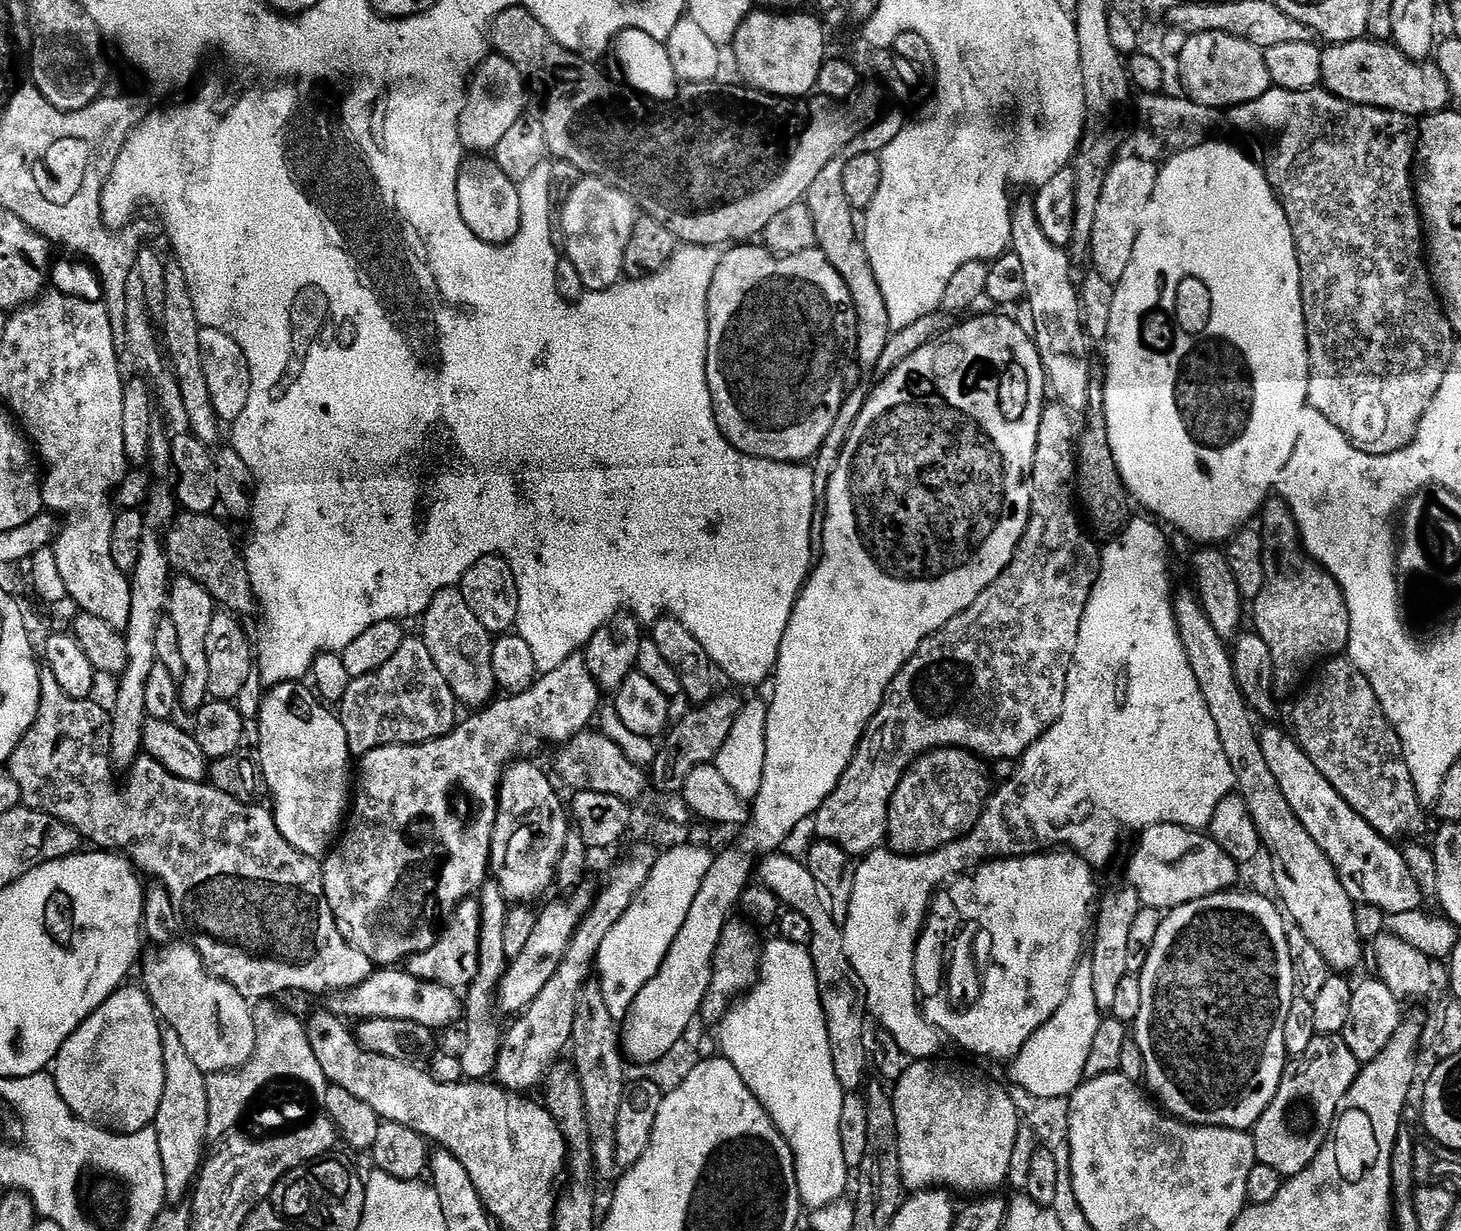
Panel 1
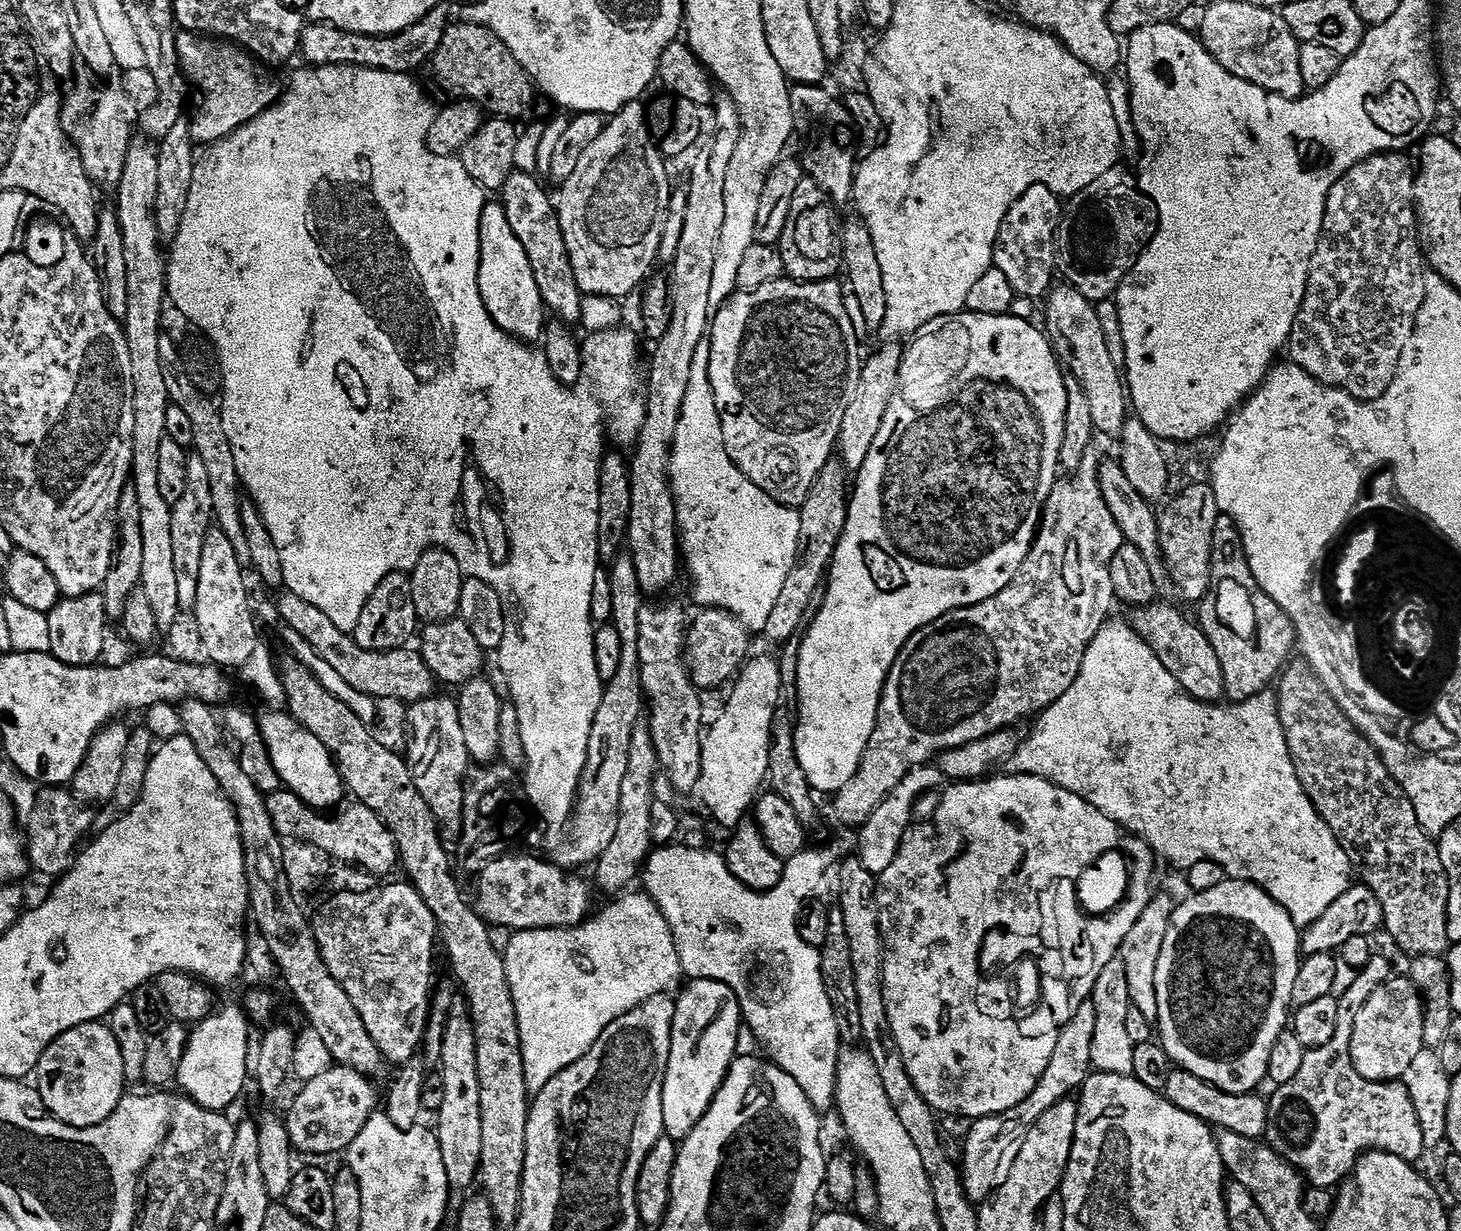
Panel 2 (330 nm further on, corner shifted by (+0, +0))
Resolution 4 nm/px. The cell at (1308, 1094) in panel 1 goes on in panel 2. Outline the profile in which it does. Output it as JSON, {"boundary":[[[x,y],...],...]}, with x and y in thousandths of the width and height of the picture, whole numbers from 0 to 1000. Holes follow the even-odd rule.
{"boundary":[[[945,775],[940,776],[939,780],[934,786],[927,790],[924,804],[916,812],[916,833],[913,836],[913,843],[908,846],[908,850],[893,854],[891,866],[883,879],[875,881],[873,888],[868,894],[868,918],[867,928],[882,946],[885,946],[887,951],[899,965],[914,966],[925,955],[929,942],[934,936],[951,936],[957,941],[969,944],[976,936],[973,928],[973,915],[971,915],[971,905],[968,905],[968,895],[965,895],[965,889],[960,879],[945,879],[936,877],[927,869],[924,859],[924,843],[927,840],[927,827],[930,827],[930,820],[935,817],[935,811],[943,804],[950,796],[953,795],[953,783]]]}

